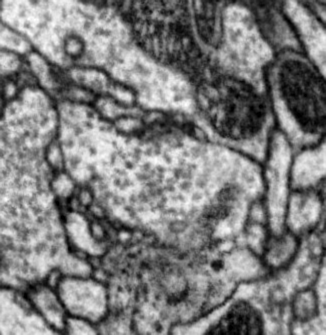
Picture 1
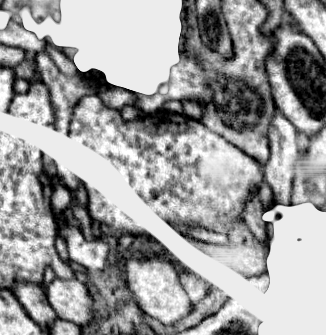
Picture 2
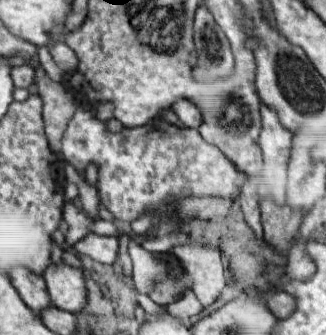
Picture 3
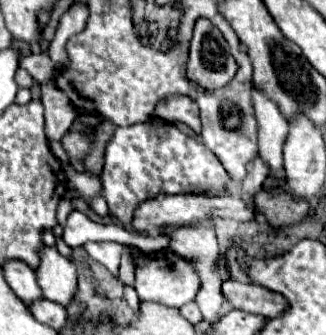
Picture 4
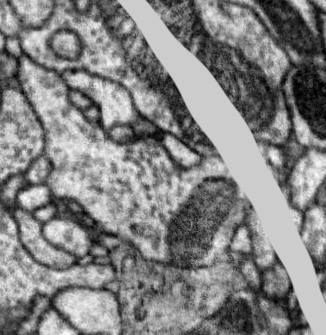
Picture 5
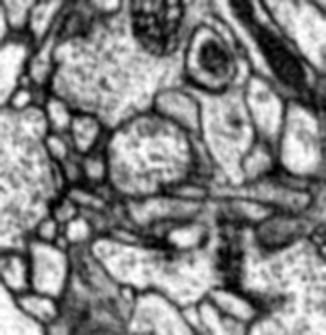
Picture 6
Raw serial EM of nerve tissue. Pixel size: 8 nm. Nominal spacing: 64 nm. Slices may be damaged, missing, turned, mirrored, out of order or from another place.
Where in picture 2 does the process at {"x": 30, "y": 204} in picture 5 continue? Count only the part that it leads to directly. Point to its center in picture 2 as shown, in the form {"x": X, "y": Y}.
{"x": 61, "y": 197}

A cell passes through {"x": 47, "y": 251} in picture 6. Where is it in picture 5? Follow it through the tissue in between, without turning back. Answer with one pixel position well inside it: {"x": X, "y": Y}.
{"x": 97, "y": 312}

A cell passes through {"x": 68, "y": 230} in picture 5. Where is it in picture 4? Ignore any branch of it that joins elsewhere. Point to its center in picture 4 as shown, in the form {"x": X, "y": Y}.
{"x": 108, "y": 254}

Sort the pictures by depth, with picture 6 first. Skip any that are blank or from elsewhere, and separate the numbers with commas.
6, 4, 3, 2, 1, 5

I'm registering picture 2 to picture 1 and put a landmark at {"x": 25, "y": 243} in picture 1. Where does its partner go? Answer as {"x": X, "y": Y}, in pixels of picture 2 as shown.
{"x": 18, "y": 252}

